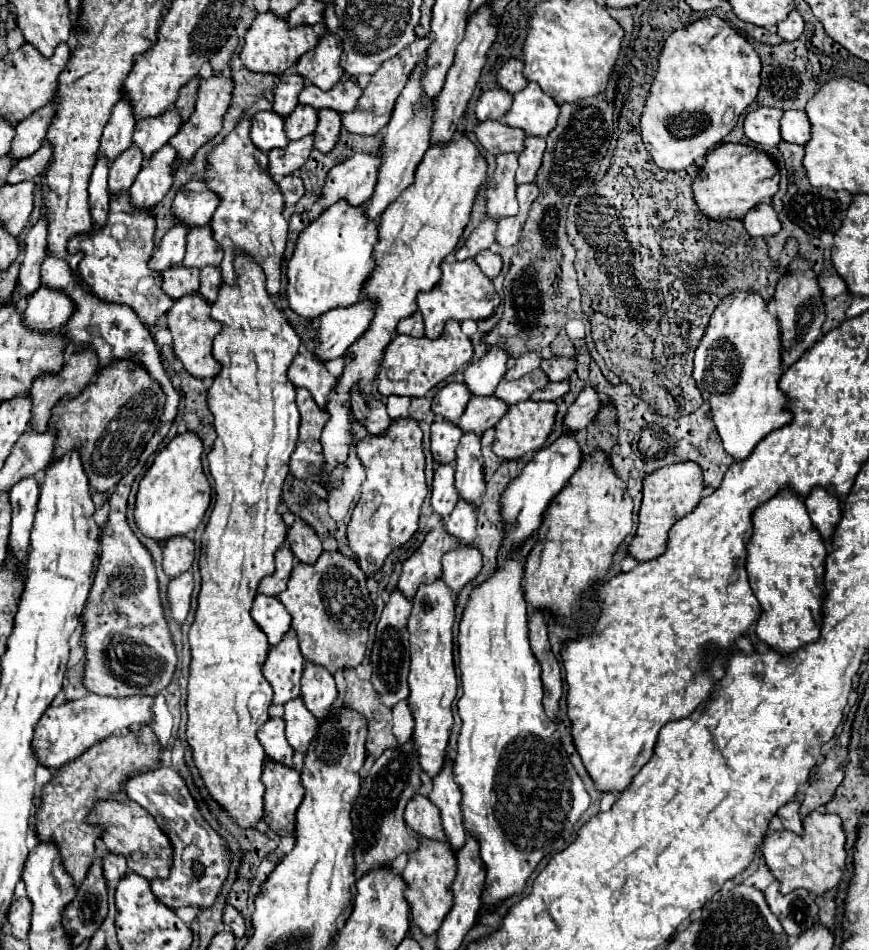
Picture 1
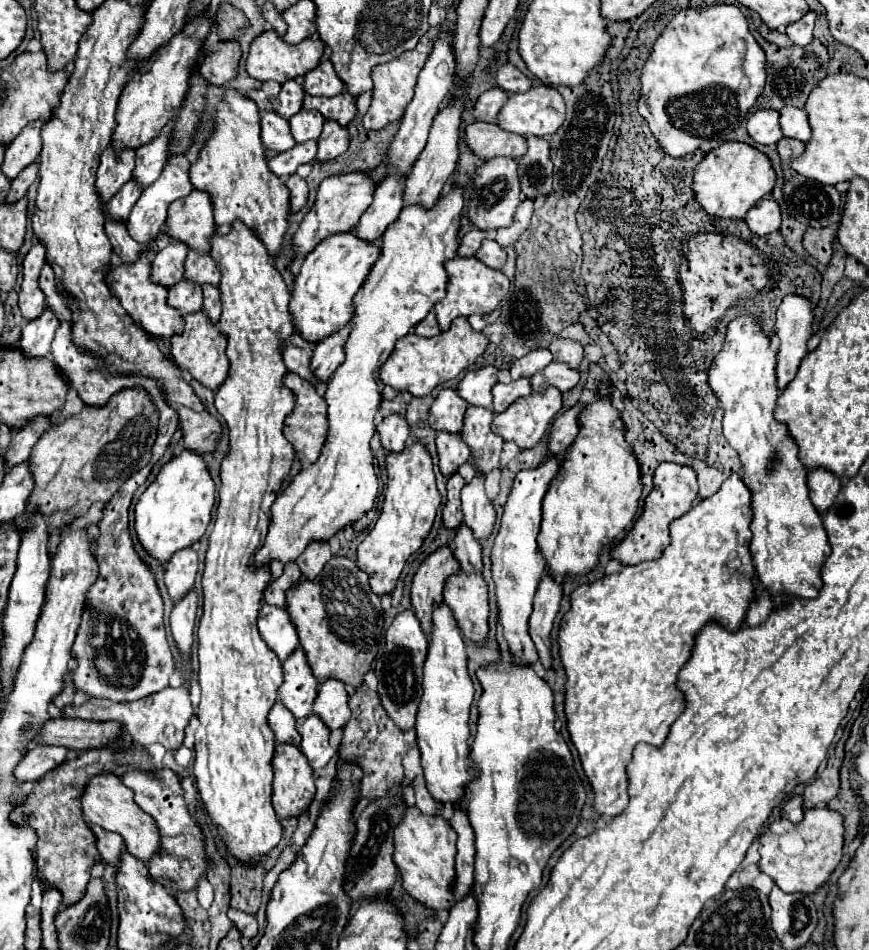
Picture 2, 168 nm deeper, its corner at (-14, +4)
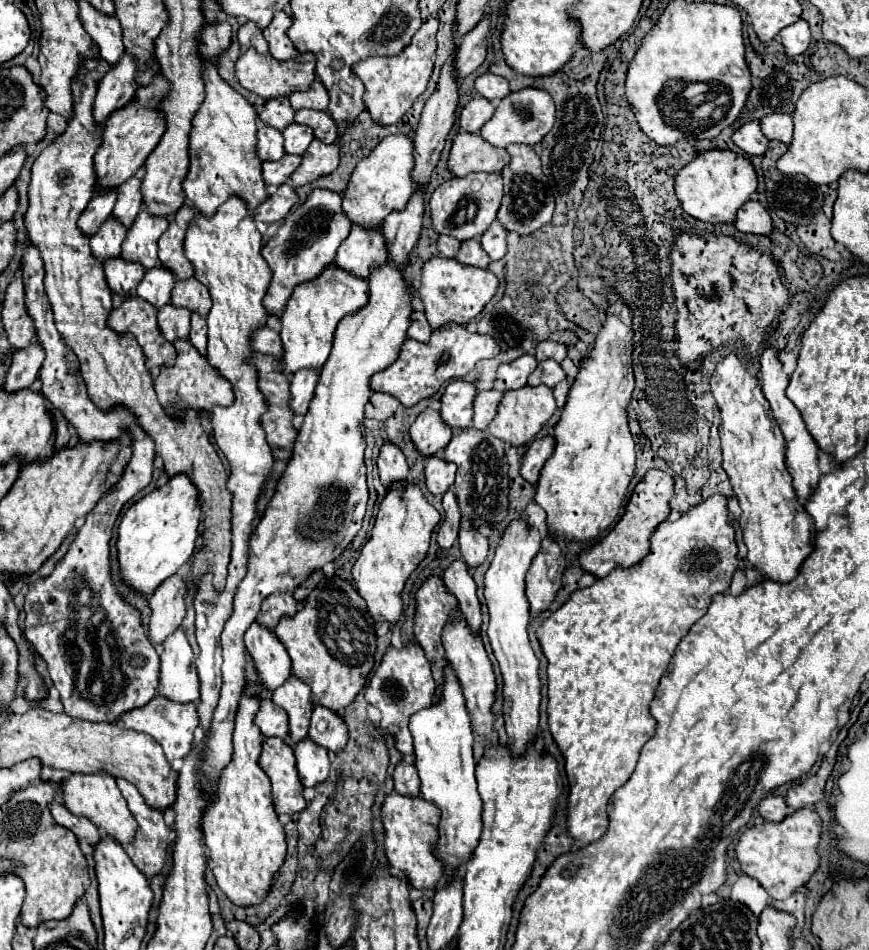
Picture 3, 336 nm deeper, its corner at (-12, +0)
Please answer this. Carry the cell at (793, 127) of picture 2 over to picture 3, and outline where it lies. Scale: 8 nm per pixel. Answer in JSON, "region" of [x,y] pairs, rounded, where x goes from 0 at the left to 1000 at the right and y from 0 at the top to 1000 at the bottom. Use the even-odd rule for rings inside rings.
{"region":[[[890,119],[885,123],[878,123],[876,127],[876,138],[883,146],[894,146],[903,153],[908,153],[913,144],[913,125],[906,119]]]}

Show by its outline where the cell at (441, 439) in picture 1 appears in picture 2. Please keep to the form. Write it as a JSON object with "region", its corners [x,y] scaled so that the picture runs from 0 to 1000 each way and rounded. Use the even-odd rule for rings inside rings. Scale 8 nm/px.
{"region":[[[505,456],[503,458],[503,475],[505,475],[505,494],[512,502],[521,500],[528,489],[540,485],[540,468],[535,468],[530,456]]]}

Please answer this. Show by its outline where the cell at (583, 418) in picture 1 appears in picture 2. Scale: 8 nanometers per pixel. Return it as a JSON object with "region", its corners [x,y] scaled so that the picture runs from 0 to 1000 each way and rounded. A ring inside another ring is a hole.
{"region":[[[664,424],[662,428],[657,428],[655,433],[650,433],[648,437],[643,437],[636,443],[634,456],[632,456],[632,477],[636,479],[648,479],[657,466],[662,464],[664,456],[666,456],[666,437],[671,435],[673,424]]]}

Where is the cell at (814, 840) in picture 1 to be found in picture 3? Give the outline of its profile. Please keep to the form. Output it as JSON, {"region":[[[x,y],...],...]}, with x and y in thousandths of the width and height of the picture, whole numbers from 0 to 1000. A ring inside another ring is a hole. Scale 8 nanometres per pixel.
{"region":[[[883,837],[873,845],[871,854],[880,862],[880,866],[867,868],[853,877],[850,887],[846,892],[846,904],[850,906],[853,919],[871,925],[890,946],[906,946],[931,927],[931,923],[938,919],[942,911],[940,887],[945,881],[945,862],[933,849],[919,852],[913,858],[908,858],[903,841],[892,837]]]}

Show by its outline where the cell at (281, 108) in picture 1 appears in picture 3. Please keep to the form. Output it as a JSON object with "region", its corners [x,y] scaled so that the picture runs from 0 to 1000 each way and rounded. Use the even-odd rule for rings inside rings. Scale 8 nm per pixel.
{"region":[[[319,102],[319,106],[307,106],[307,108],[305,108],[303,117],[298,119],[298,125],[300,125],[305,132],[326,138],[330,132],[337,129],[337,121],[339,121],[339,117],[335,115],[333,104],[330,104],[330,102],[326,102],[326,104]]]}

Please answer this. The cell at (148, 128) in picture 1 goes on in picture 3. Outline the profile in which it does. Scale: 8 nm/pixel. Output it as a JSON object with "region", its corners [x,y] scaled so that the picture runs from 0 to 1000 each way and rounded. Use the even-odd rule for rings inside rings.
{"region":[[[153,186],[153,191],[146,191],[144,195],[139,195],[139,199],[135,199],[135,214],[130,218],[130,228],[144,239],[151,241],[158,224],[162,222],[162,201],[160,201],[162,188]]]}

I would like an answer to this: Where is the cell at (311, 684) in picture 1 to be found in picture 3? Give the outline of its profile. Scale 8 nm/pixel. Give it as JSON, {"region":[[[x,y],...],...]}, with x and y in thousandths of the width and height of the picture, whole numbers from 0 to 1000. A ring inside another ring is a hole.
{"region":[[[362,744],[356,765],[356,778],[381,793],[390,793],[399,784],[399,767],[388,751],[374,744]]]}

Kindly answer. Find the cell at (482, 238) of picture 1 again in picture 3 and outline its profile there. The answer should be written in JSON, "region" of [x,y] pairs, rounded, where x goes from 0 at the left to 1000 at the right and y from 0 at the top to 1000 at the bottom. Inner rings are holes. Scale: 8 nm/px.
{"region":[[[505,247],[503,252],[503,262],[510,271],[524,271],[526,262],[528,262],[528,254],[524,249],[514,249],[514,247]]]}

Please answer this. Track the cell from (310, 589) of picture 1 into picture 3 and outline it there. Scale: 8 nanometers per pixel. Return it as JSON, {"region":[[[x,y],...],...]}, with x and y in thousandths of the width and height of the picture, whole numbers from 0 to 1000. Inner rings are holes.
{"region":[[[367,599],[351,616],[346,616],[346,620],[337,622],[342,635],[356,631],[342,649],[323,652],[314,664],[337,696],[337,711],[358,723],[360,742],[372,742],[388,751],[409,736],[425,715],[432,698],[432,654],[425,649],[418,628],[402,612],[383,607],[365,618],[369,609],[372,601]]]}

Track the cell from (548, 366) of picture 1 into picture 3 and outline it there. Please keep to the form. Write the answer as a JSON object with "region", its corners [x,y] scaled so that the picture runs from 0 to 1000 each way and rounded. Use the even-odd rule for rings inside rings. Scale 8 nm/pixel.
{"region":[[[623,359],[616,365],[616,378],[618,380],[627,380],[627,378],[636,378],[636,380],[648,380],[652,376],[652,363],[639,361],[639,359]]]}

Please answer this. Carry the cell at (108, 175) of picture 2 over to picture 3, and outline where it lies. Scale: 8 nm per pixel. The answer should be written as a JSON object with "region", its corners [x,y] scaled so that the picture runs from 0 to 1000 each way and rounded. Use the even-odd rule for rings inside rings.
{"region":[[[121,203],[121,207],[107,207],[102,212],[102,216],[98,218],[98,222],[93,224],[93,231],[89,233],[89,239],[93,241],[93,245],[98,249],[107,249],[114,239],[119,237],[119,233],[125,231],[128,226],[128,220],[132,216],[132,209],[135,209],[135,203]]]}

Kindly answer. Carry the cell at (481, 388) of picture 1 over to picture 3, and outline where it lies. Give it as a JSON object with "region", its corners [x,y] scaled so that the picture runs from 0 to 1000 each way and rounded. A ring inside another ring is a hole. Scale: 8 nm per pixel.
{"region":[[[519,401],[507,416],[505,437],[519,452],[537,452],[544,439],[547,405],[535,401]]]}

